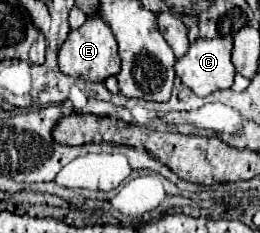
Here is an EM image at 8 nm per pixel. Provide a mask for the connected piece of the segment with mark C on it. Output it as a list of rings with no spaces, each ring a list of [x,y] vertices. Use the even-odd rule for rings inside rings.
[[[232,37],[196,39],[190,45],[188,53],[176,61],[174,65],[176,77],[180,77],[180,81],[200,97],[206,97],[218,89],[230,89],[234,81],[234,65],[230,61],[230,55],[232,55]]]

